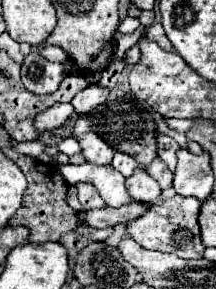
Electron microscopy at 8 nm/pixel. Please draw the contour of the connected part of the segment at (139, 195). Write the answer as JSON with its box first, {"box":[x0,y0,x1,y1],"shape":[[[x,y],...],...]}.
{"box":[126,169,162,205],"shape":[[[136,169],[134,175],[126,179],[126,189],[134,201],[146,205],[152,205],[162,193],[160,185],[144,169]]]}

